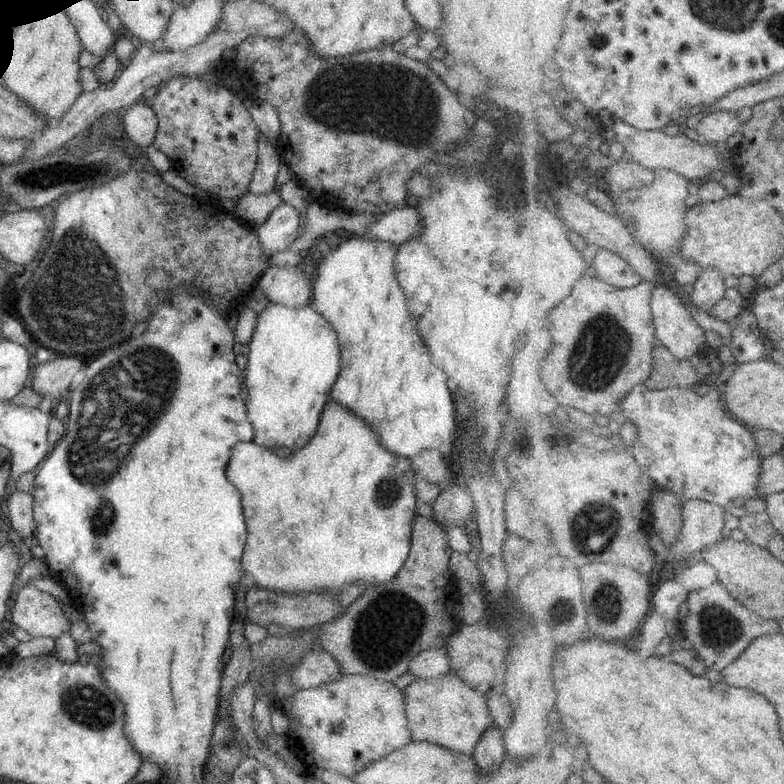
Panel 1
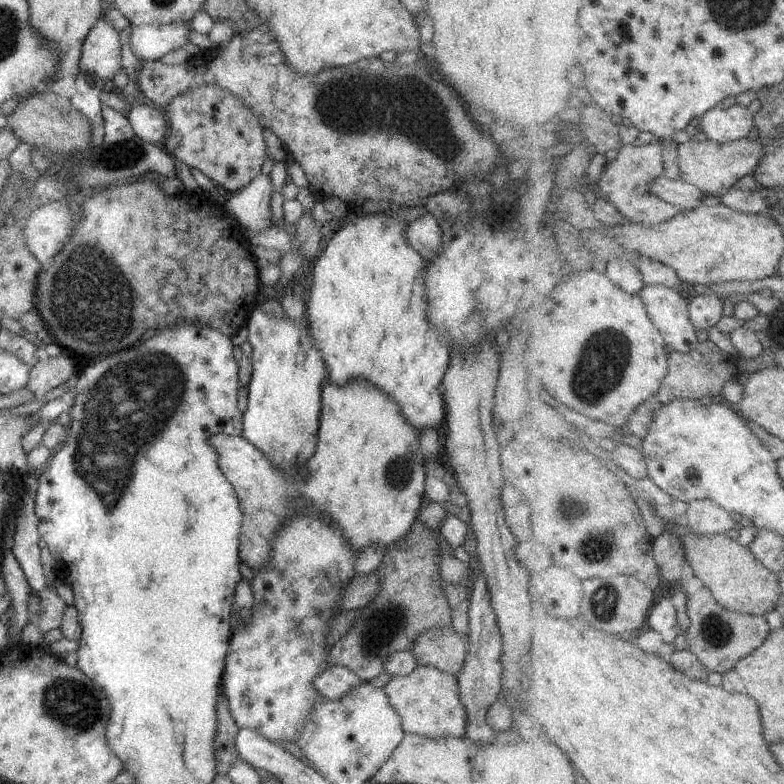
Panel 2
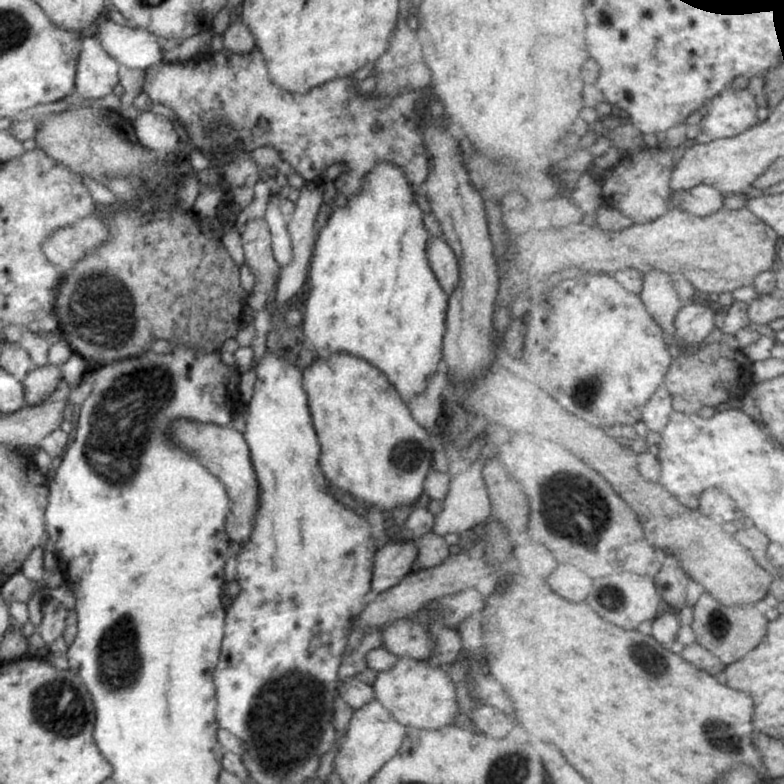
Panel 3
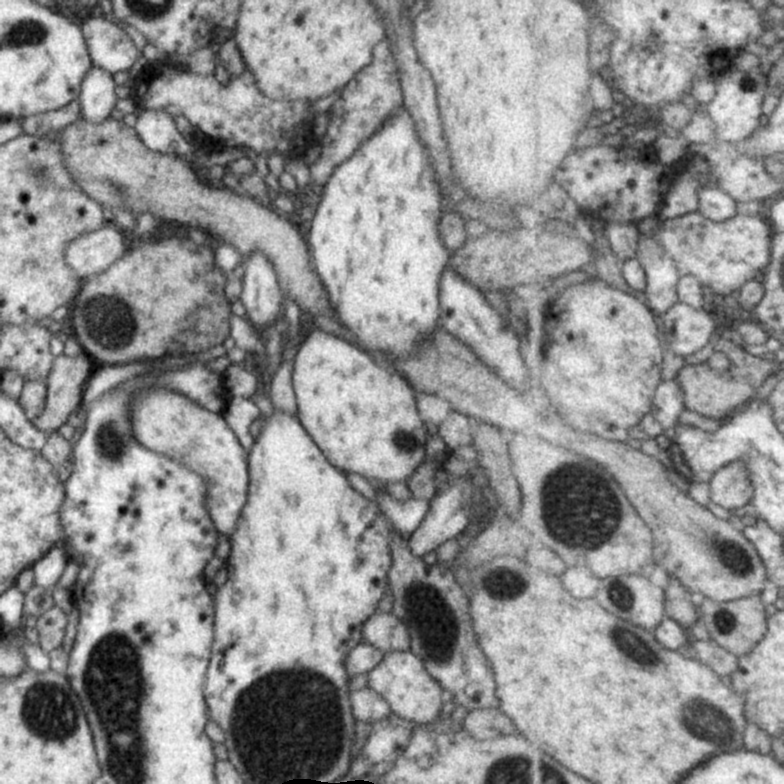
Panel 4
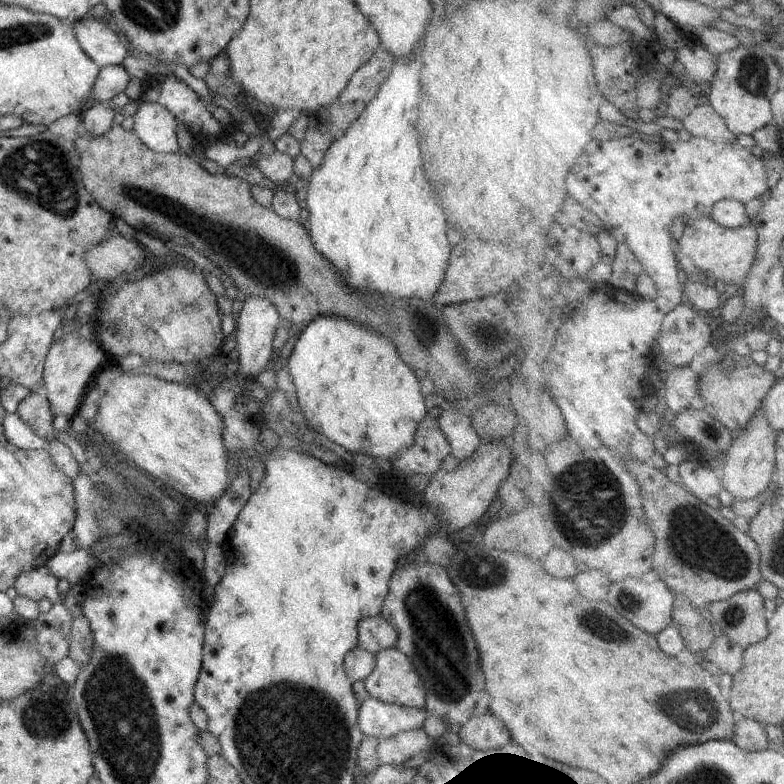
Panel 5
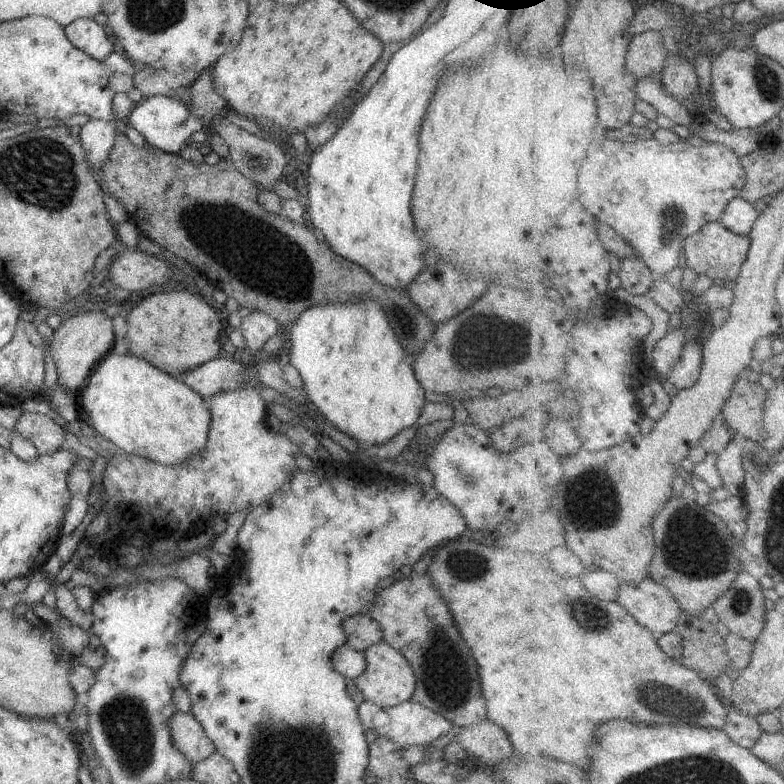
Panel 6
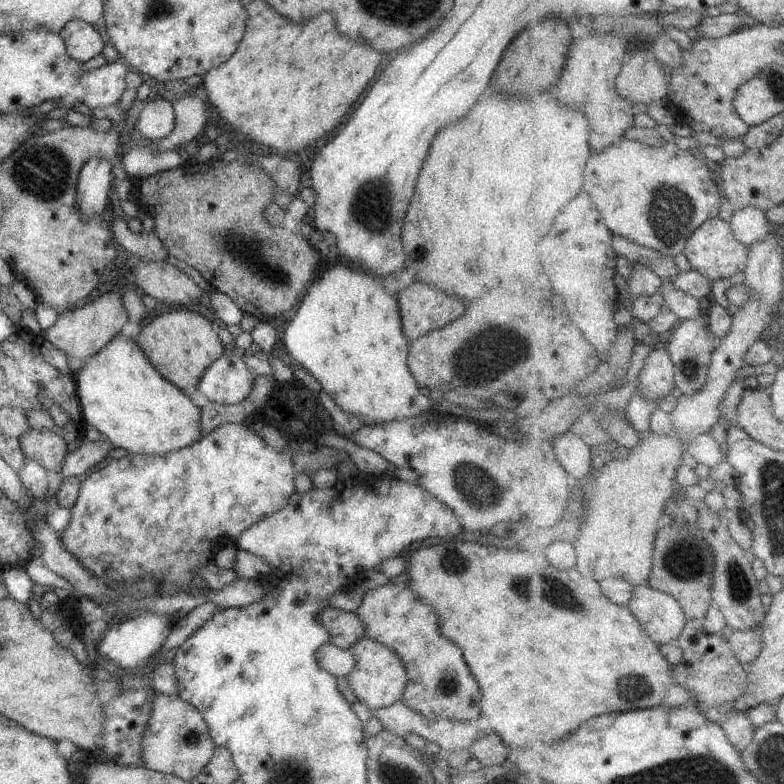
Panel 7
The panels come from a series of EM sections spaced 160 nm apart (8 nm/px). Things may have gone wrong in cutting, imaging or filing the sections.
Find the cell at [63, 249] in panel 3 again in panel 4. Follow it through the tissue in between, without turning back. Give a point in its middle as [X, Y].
[93, 252]

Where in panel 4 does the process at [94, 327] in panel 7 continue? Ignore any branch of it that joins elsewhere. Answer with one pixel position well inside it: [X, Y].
[67, 375]

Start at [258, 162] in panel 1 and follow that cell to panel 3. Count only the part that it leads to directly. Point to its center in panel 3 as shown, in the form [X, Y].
[256, 242]

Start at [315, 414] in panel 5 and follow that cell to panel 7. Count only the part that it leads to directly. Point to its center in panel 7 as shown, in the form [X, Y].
[348, 334]

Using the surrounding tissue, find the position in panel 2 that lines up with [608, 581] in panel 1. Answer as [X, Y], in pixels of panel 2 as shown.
[604, 586]

